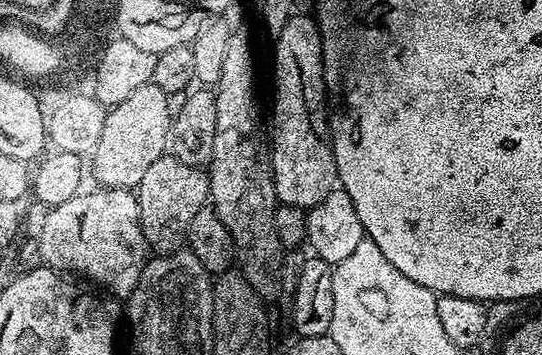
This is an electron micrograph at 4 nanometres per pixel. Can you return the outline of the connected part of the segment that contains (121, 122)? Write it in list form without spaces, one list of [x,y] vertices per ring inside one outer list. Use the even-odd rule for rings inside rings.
[[[153,84],[137,87],[137,91],[129,95],[129,99],[110,106],[105,127],[101,127],[101,139],[97,139],[97,147],[93,151],[95,177],[99,180],[98,184],[108,189],[134,190],[138,187],[141,179],[145,179],[145,171],[149,171],[149,167],[153,167],[153,163],[157,163],[157,159],[168,152],[172,120],[173,106],[169,95],[161,91],[161,87]]]

